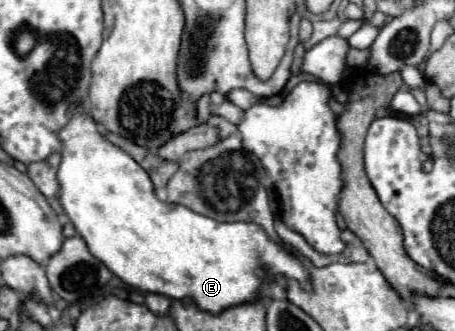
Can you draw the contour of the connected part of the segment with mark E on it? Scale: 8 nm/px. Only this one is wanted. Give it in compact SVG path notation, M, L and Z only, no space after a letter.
M80 106L70 108L70 112L68 112L68 122L66 122L66 126L58 132L58 138L60 138L60 142L62 142L62 162L60 162L58 174L56 174L56 176L58 176L58 184L60 184L60 190L58 190L60 204L62 204L64 212L68 214L70 222L74 224L76 232L84 238L86 246L90 248L90 254L92 254L92 256L98 256L98 260L102 260L102 262L104 262L122 282L126 282L128 286L138 288L138 290L142 290L142 292L164 294L164 296L168 296L168 298L172 298L172 300L192 298L192 300L198 304L198 308L202 308L202 310L206 310L206 312L212 312L212 314L218 314L218 312L222 312L222 310L226 310L226 308L230 308L230 306L236 306L236 304L252 302L252 300L256 300L258 296L262 296L262 284L264 284L264 282L262 282L262 278L256 274L256 268L262 268L266 274L284 274L284 276L288 276L288 278L298 280L298 282L302 284L302 288L310 288L310 278L308 278L308 272L304 270L302 262L300 262L296 256L292 256L290 252L286 252L280 244L272 242L258 224L254 224L254 222L230 222L230 224L226 224L226 222L216 222L216 220L212 220L212 218L208 218L208 216L202 216L202 214L192 212L192 210L186 208L186 206L160 202L160 200L156 198L156 194L154 194L154 186L152 186L152 180L150 180L148 172L146 172L130 154L126 154L120 146L112 144L112 142L106 138L106 134L102 134L100 124L98 124L92 116L88 116L88 114L84 112L84 108L80 108Z

